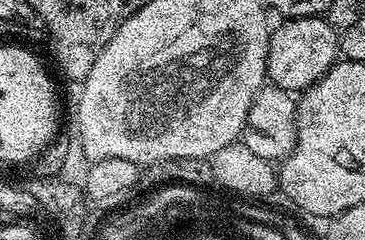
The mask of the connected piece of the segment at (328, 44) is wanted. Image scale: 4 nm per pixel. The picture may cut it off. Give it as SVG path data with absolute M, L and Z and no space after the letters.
M325 16L286 19L272 29L267 54L267 80L272 87L300 94L331 70L339 59L339 32Z

